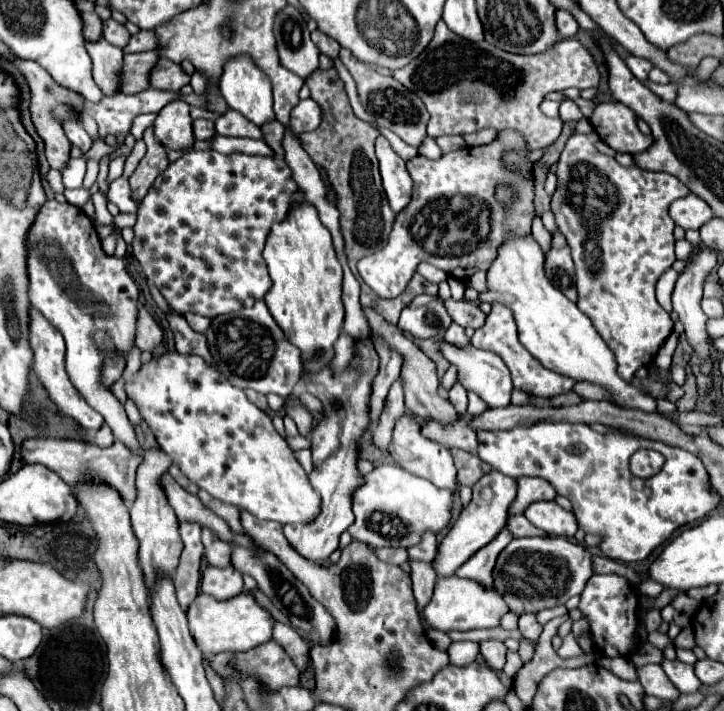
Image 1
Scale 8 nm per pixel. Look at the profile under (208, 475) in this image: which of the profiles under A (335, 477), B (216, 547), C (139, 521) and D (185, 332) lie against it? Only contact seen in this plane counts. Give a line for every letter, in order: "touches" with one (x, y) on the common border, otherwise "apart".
A: touches (319, 506)
B: apart
C: touches (167, 453)
D: touches (195, 355)

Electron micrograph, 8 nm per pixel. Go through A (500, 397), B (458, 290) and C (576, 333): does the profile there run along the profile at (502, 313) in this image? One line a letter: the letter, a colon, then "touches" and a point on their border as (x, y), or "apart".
A: touches (499, 357)
B: apart
C: touches (527, 349)

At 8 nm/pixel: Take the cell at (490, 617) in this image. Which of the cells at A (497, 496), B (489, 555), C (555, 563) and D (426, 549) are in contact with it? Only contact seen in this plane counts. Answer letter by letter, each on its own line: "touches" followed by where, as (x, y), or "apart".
A: touches (447, 576)
B: touches (473, 581)
C: touches (501, 597)
D: apart

